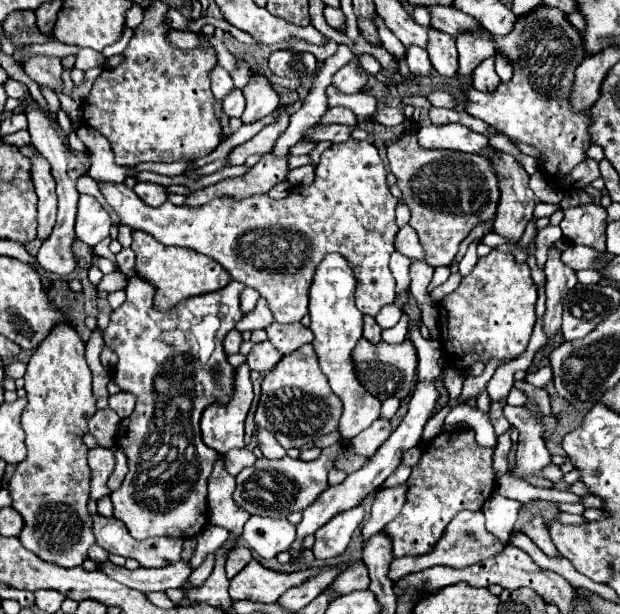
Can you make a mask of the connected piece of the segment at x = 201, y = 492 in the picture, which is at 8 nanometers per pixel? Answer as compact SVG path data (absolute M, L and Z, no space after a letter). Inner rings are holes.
M136 276L136 278L130 278L130 284L128 284L128 288L126 288L126 296L128 296L128 298L126 298L126 302L124 302L124 304L122 304L120 308L116 308L116 310L114 310L112 314L110 314L110 324L108 324L106 332L104 332L104 342L106 342L106 344L110 344L110 348L112 348L112 350L116 350L116 352L118 352L118 356L120 356L120 360L118 360L118 366L114 368L114 376L112 376L112 380L114 380L114 382L116 382L116 384L118 384L118 386L120 386L120 388L124 390L124 392L132 392L132 394L134 394L134 396L138 398L138 402L136 402L136 408L134 408L134 412L132 412L132 414L130 414L128 418L124 418L124 420L122 420L122 424L120 424L120 432L118 432L118 444L120 444L120 446L124 448L124 452L126 452L126 456L128 456L128 468L130 468L130 470L128 470L128 474L126 474L126 478L124 478L122 486L120 486L120 488L118 488L116 492L112 492L112 496L110 496L110 498L112 498L112 504L114 504L114 516L116 516L118 520L122 520L122 522L126 524L128 532L130 532L130 534L132 534L134 538L150 538L150 536L174 536L174 538L194 538L194 536L198 536L198 534L200 534L200 532L202 532L202 530L204 530L206 526L208 526L208 504L206 504L206 496L208 496L208 478L210 478L210 472L212 472L212 468L214 468L214 464L216 464L216 460L218 460L218 452L216 452L216 450L210 450L210 448L208 448L208 446L206 446L206 444L202 442L202 436L200 436L200 416L202 416L204 408L208 408L208 404L228 404L228 402L230 402L230 398L232 398L232 392L234 392L234 368L232 368L232 366L228 364L228 356L226 356L226 352L224 352L224 348L222 348L222 342L218 342L218 340L216 340L216 334L218 334L218 330L220 330L220 328L222 328L222 332L226 332L226 330L232 330L232 328L236 326L236 322L238 322L238 320L240 320L240 318L244 316L244 314L240 312L240 298L238 298L242 290L244 290L244 284L240 284L240 282L236 282L236 280L230 280L230 284L228 284L228 286L224 286L222 290L218 290L218 292L210 292L208 296L195 296L188 298L188 300L182 300L180 304L176 304L176 308L169 312L166 312L166 314L162 314L160 310L156 310L156 308L154 308L154 286L152 284L148 284L146 280L140 280L140 278ZM206 316L216 316L216 318L218 318L218 322L220 322L220 326L218 326L218 330L214 332L214 340L212 340L212 342L214 342L214 350L212 350L212 354L210 354L210 356L206 356L206 358L202 358L202 356L200 356L200 344L198 344L198 338L196 338L196 334L192 332L192 326L200 324L200 322L202 322L202 320L204 320Z

